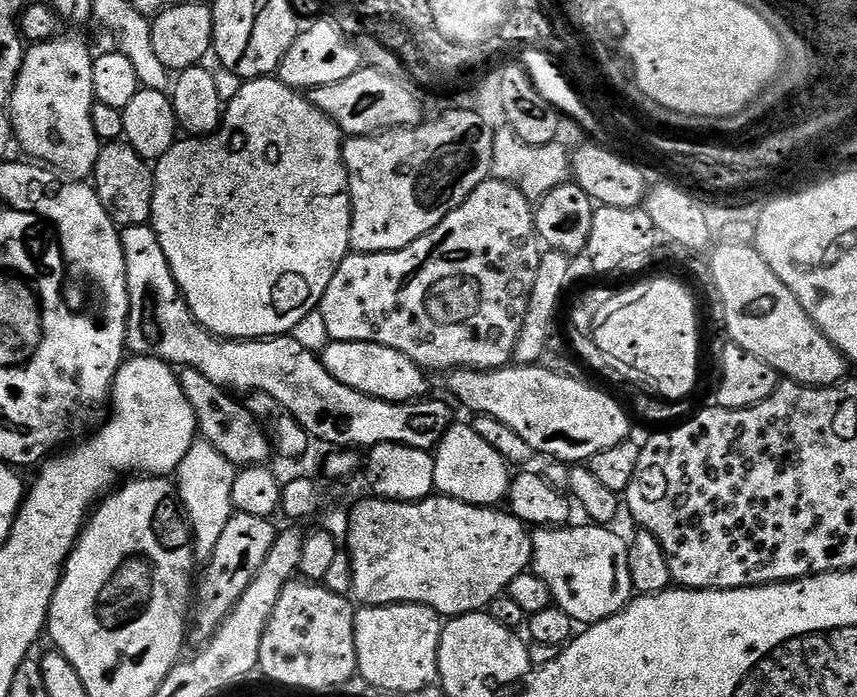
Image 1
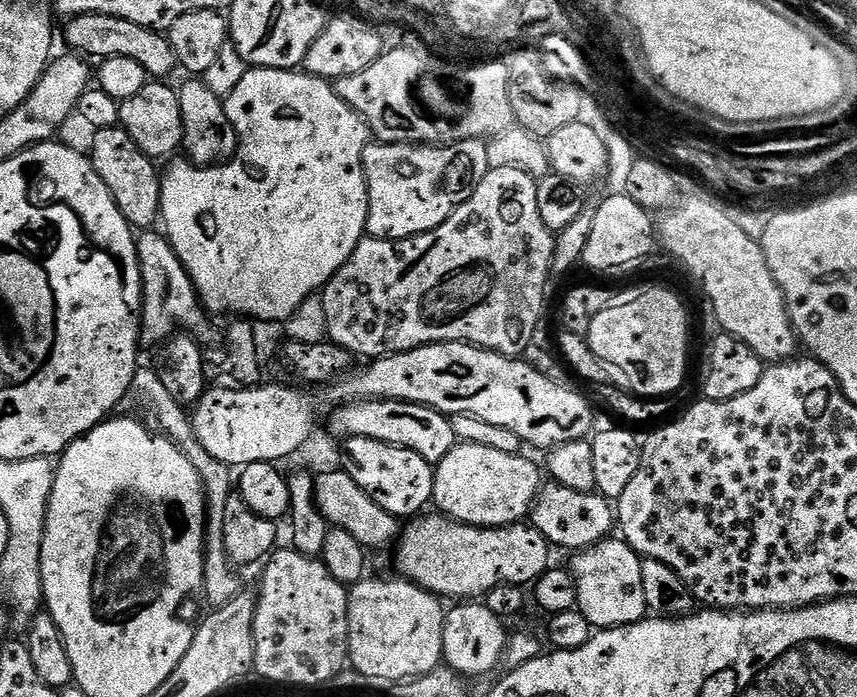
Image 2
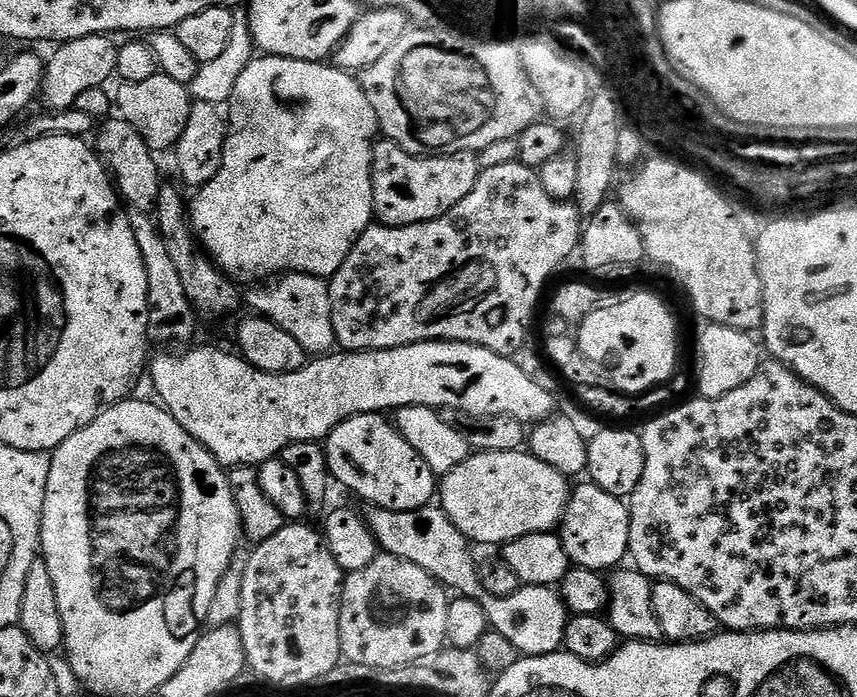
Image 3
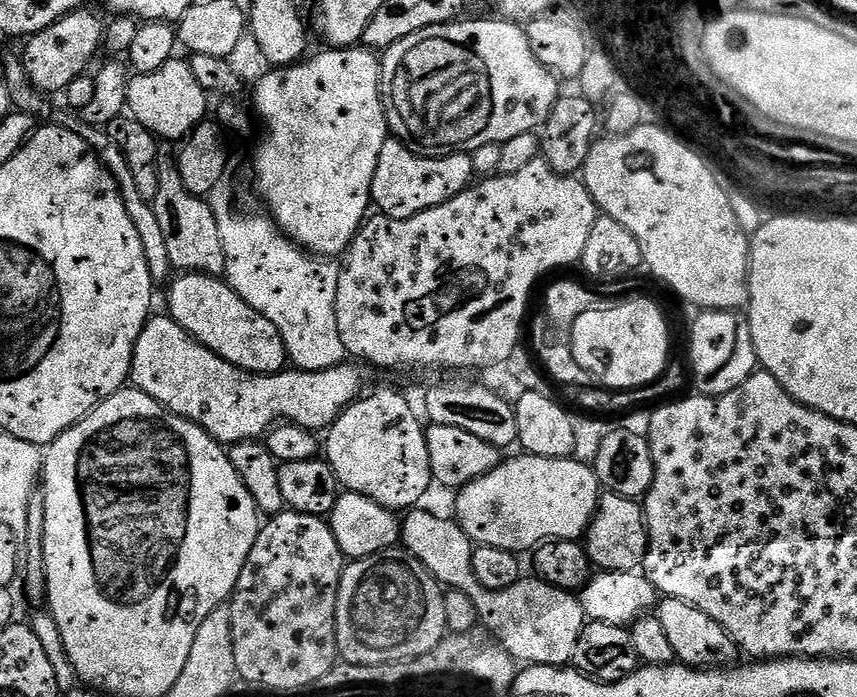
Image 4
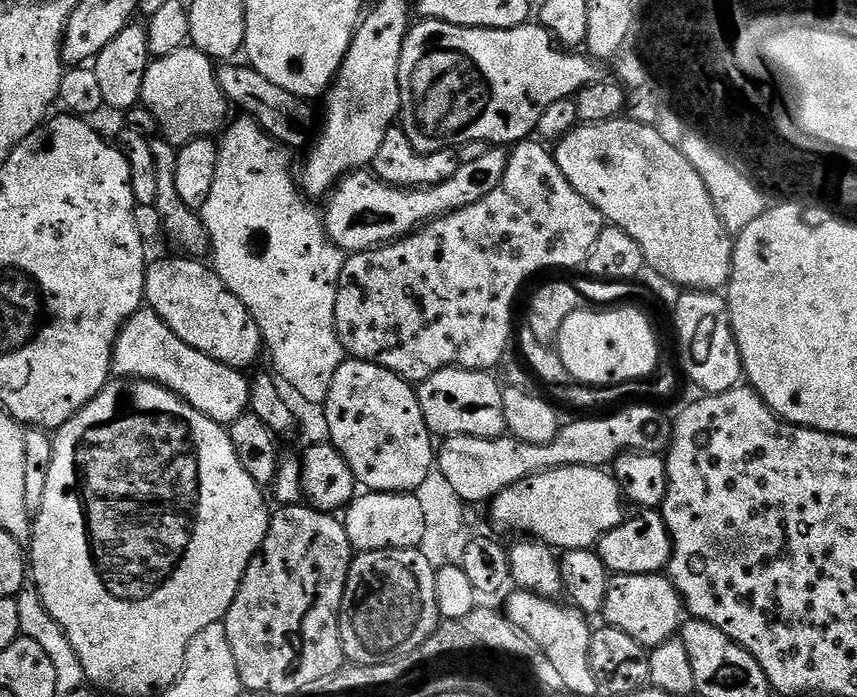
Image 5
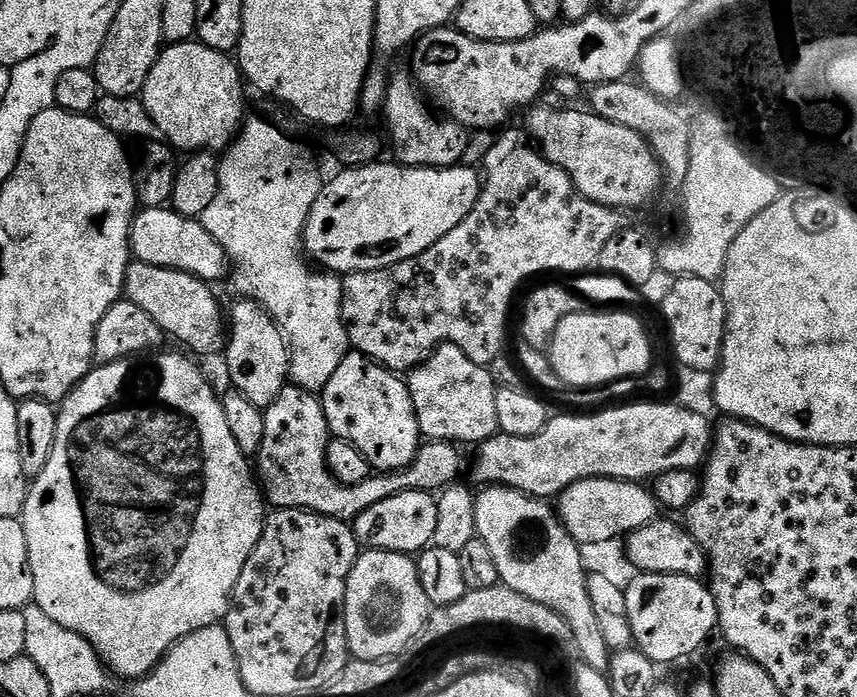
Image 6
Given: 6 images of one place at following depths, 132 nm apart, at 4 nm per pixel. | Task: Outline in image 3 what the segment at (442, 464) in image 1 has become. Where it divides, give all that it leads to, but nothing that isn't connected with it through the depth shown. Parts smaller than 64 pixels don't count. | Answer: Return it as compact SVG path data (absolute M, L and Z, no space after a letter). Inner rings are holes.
M527 450L518 452L473 451L466 458L466 462L462 462L462 466L454 466L454 470L450 470L439 481L438 504L444 509L450 522L454 522L454 526L458 526L458 530L473 545L503 546L518 538L526 538L526 534L553 531L564 517L569 491L569 477L554 470L554 466L546 466L546 462L534 458Z

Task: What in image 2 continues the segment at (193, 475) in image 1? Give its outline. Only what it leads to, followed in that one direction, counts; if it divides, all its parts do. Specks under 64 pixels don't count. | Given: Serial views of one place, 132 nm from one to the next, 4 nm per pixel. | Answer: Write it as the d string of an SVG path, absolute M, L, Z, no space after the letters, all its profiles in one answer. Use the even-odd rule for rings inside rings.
M137 367L134 374L134 382L128 387L127 399L140 404L140 408L149 416L147 419L168 439L174 441L180 449L194 462L198 474L204 483L204 499L206 501L206 539L204 542L204 591L203 599L209 600L212 608L221 608L230 602L242 590L240 576L234 567L232 560L226 554L226 542L224 541L224 515L226 514L226 502L234 495L234 472L227 464L223 464L211 456L199 441L192 429L192 421L185 405L175 400L170 395L170 390L162 386L162 378L158 378L155 367Z

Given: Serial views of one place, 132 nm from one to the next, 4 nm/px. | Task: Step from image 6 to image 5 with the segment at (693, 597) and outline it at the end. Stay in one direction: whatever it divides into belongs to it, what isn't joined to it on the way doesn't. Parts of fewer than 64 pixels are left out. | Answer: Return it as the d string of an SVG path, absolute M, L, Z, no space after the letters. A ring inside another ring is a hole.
M613 575L609 579L606 590L602 620L607 627L622 630L622 634L630 634L634 642L651 650L657 648L662 642L673 639L679 633L685 612L681 598L676 593L676 587L667 575Z

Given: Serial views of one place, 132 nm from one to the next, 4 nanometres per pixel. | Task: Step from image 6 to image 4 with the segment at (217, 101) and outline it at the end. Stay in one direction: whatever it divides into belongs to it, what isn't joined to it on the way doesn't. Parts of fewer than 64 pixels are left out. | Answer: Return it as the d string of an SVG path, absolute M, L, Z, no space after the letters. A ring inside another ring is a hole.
M173 58L166 62L166 66L162 66L158 70L154 70L150 74L136 74L129 79L128 82L128 107L132 119L137 120L142 126L146 126L146 130L150 130L152 135L161 141L183 141L191 134L198 125L205 123L207 114L210 112L210 104L208 108L209 93L204 91L203 86L198 82L198 78L194 78L191 63L187 59Z

